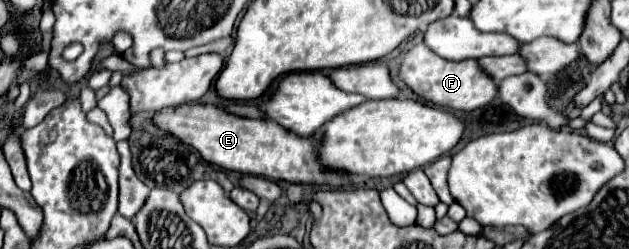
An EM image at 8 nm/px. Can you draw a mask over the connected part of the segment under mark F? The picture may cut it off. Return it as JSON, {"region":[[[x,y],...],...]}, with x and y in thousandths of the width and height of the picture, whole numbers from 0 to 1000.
{"region":[[[658,181],[642,221],[636,309],[671,398],[687,406],[690,422],[700,422],[700,430],[725,438],[725,446],[763,438],[763,422],[776,422],[776,406],[789,390],[789,333],[769,293],[769,277],[763,277],[763,253],[757,237],[728,245],[728,253],[712,245],[687,213],[677,181]]]}

